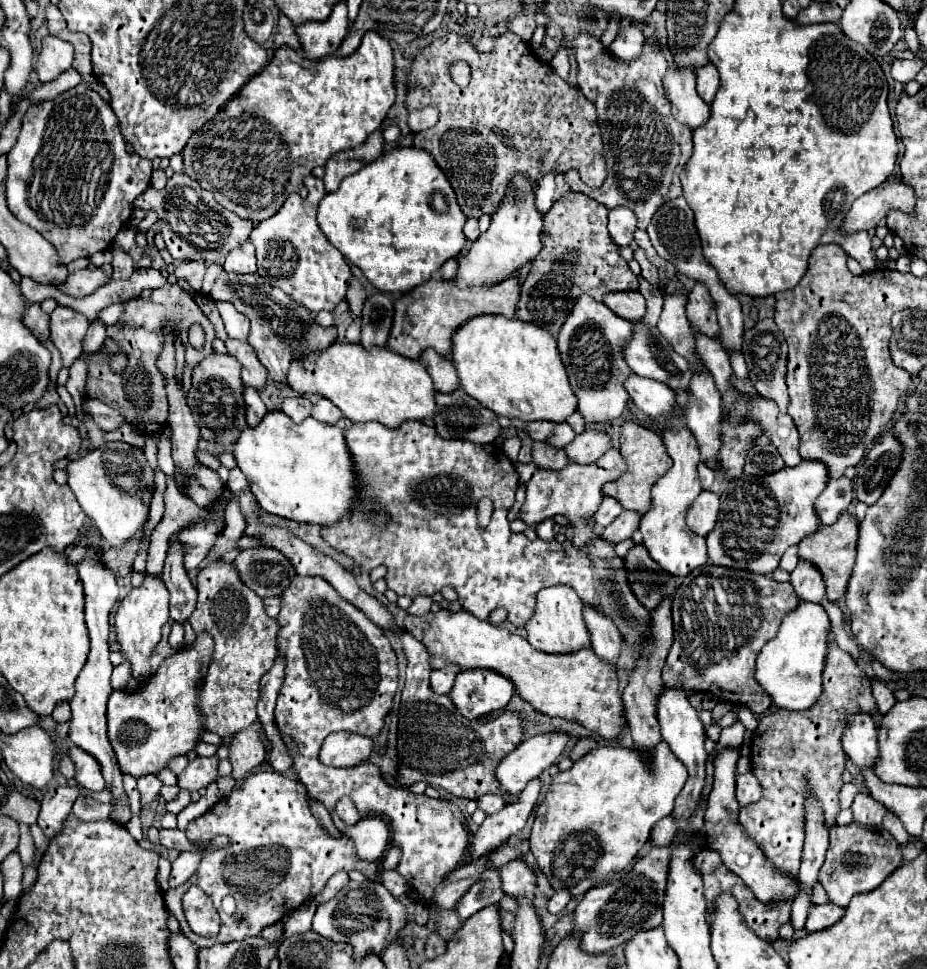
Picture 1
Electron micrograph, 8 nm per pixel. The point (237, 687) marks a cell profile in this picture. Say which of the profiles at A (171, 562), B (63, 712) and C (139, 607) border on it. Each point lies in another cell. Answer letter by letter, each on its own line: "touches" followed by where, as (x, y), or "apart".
A: touches (196, 603)
B: apart
C: apart

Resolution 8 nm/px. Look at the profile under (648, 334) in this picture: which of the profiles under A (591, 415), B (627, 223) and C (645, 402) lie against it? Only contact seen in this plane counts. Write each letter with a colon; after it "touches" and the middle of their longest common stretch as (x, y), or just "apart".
A: touches (624, 346)
B: apart
C: touches (654, 379)

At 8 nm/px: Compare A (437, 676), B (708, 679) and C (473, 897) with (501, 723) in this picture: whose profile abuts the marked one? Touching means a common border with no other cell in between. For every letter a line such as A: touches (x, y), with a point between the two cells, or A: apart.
A: touches (433, 689)
B: apart
C: apart

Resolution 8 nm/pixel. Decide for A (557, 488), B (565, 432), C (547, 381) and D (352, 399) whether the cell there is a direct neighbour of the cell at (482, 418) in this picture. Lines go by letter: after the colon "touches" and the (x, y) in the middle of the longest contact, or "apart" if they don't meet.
A: apart
B: apart
C: touches (478, 401)
D: touches (435, 405)

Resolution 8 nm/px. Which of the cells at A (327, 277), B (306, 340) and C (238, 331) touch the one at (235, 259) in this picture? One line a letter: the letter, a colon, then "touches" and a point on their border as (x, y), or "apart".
A: touches (255, 254)
B: touches (239, 273)
C: apart

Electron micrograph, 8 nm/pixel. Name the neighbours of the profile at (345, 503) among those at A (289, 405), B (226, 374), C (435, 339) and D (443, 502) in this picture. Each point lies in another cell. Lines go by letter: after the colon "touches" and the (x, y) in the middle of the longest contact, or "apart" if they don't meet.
A: touches (292, 419)
B: touches (238, 436)
C: apart
D: touches (353, 464)

